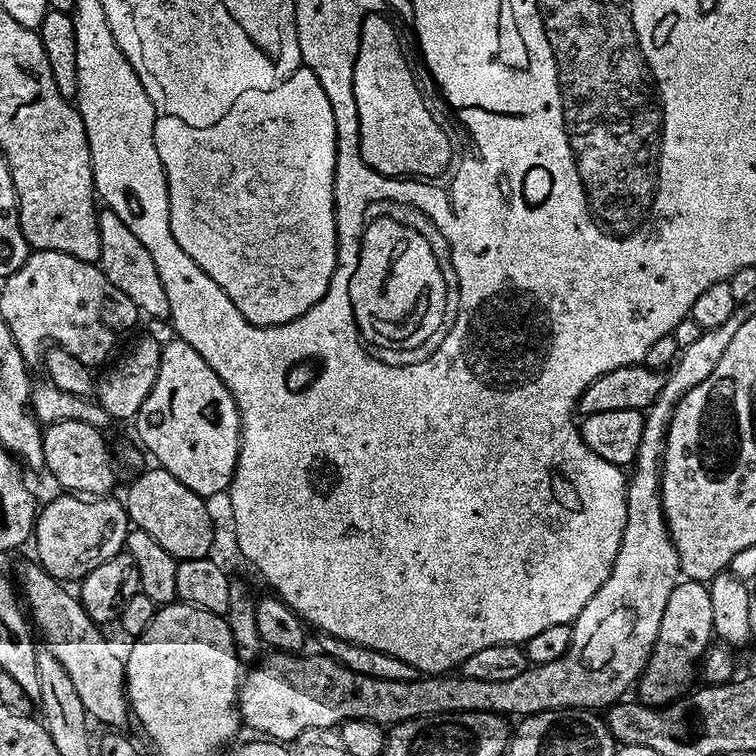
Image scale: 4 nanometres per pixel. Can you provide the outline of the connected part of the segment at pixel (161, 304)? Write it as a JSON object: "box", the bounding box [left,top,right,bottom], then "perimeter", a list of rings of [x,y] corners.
{"box":[98,210,170,321],"perimeter":[[[110,210],[101,211],[98,215],[98,238],[102,238],[98,266],[106,274],[106,278],[110,278],[110,282],[114,282],[114,286],[118,286],[118,290],[122,290],[122,294],[126,294],[130,302],[134,302],[137,313],[144,315],[145,312],[152,320],[167,321],[170,317],[170,302],[166,299],[162,278],[158,278],[158,270],[154,267],[146,246],[142,246],[130,226],[126,226],[126,222],[118,218],[118,214]]]}

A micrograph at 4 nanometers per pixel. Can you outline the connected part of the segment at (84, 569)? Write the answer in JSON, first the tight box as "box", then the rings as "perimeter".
{"box":[34,494,130,582],"perimeter":[[[60,494],[39,509],[34,529],[35,559],[44,571],[61,582],[79,582],[94,566],[114,558],[125,547],[130,531],[128,509],[112,498],[81,498]]]}

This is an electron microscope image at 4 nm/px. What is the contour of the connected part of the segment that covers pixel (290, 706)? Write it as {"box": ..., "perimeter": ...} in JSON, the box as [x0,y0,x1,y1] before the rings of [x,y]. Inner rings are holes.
{"box":[238,307,750,742],"perimeter":[[[737,307],[736,312],[730,314],[726,322],[722,322],[722,326],[703,329],[698,342],[691,343],[679,353],[674,367],[665,375],[662,394],[658,394],[656,401],[646,409],[642,446],[638,446],[638,454],[630,465],[632,476],[627,477],[626,526],[620,529],[618,554],[612,560],[610,574],[604,577],[594,598],[590,598],[575,616],[571,625],[572,641],[562,658],[529,666],[525,672],[518,674],[518,678],[506,678],[506,682],[482,682],[463,674],[428,674],[406,682],[390,682],[386,678],[370,678],[370,674],[346,670],[346,666],[323,654],[304,656],[305,654],[272,652],[256,664],[261,663],[257,668],[249,667],[249,672],[247,669],[243,673],[238,693],[241,721],[247,727],[249,724],[256,731],[253,733],[261,737],[277,742],[291,742],[307,728],[336,728],[347,720],[372,720],[381,726],[391,726],[400,724],[403,720],[441,716],[447,712],[499,712],[508,718],[512,718],[512,715],[523,718],[539,712],[554,712],[557,708],[604,710],[623,701],[627,697],[624,695],[627,694],[628,687],[631,684],[633,687],[639,681],[640,673],[648,665],[648,658],[652,655],[652,648],[658,638],[658,630],[662,626],[662,610],[666,610],[666,602],[670,602],[670,590],[674,590],[682,576],[678,552],[674,550],[674,542],[668,533],[668,523],[664,520],[660,501],[660,469],[664,459],[668,423],[674,414],[676,403],[687,392],[694,390],[698,382],[706,382],[706,378],[714,374],[714,366],[718,366],[722,354],[726,354],[726,346],[730,346],[734,334],[738,334],[738,326],[742,326],[742,322],[746,322],[750,314],[749,309],[744,308],[747,307]]]}

